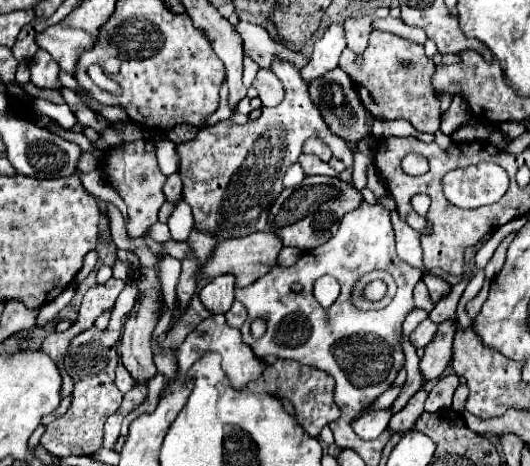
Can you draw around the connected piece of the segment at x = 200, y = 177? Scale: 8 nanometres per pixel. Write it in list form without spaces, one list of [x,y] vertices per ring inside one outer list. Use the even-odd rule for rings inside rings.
[[[273,59],[271,61],[271,71],[281,79],[281,83],[285,85],[285,99],[277,105],[277,107],[263,107],[263,113],[259,119],[249,121],[245,125],[237,125],[231,119],[227,121],[219,121],[211,127],[205,127],[198,131],[197,137],[193,141],[181,143],[177,147],[177,153],[181,157],[179,163],[179,177],[183,179],[183,199],[187,203],[191,203],[191,211],[195,217],[195,227],[199,231],[211,233],[219,239],[231,239],[231,237],[245,237],[251,235],[255,231],[263,231],[267,227],[267,213],[269,213],[269,203],[273,203],[273,199],[281,193],[283,187],[283,175],[287,171],[289,165],[293,165],[299,155],[301,155],[301,147],[309,137],[321,137],[321,141],[325,141],[333,155],[337,159],[341,159],[347,167],[353,165],[353,153],[347,149],[343,139],[337,139],[329,127],[325,125],[319,109],[315,107],[315,103],[311,101],[305,81],[301,79],[297,67],[293,63],[281,61],[281,59]]]

